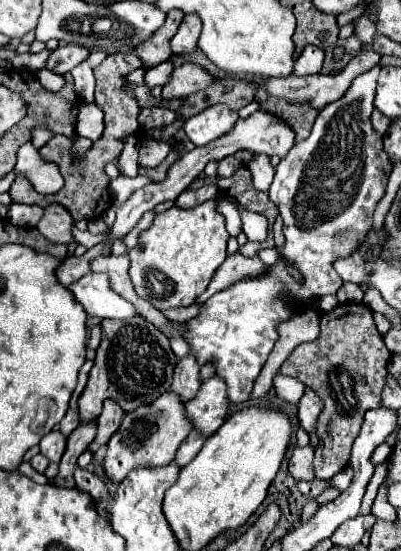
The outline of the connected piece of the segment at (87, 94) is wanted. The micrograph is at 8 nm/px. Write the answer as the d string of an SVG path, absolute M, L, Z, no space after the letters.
M91 51L89 59L85 59L85 63L79 63L71 75L77 83L77 95L81 97L81 101L85 103L95 103L95 77L93 77L93 69L105 59L107 55L103 51Z

